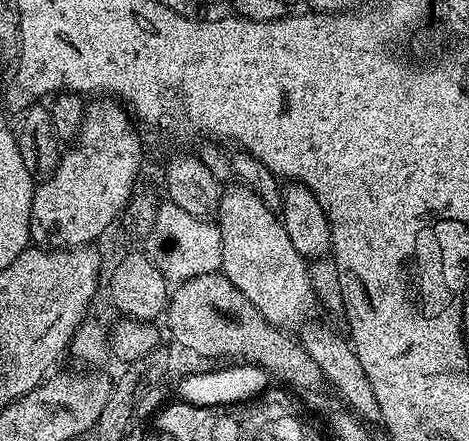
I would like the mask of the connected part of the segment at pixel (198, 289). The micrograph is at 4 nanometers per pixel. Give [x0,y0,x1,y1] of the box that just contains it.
[167,272,325,392]

